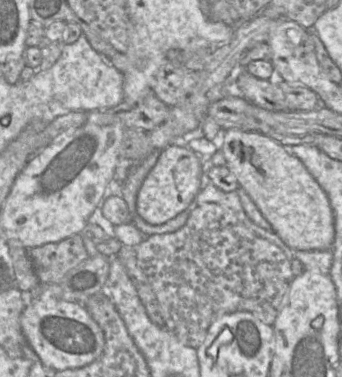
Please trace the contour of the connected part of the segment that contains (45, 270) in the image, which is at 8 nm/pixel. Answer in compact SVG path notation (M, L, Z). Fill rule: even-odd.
M81 234L31 248L28 255L40 283L58 285L70 271L89 257Z

